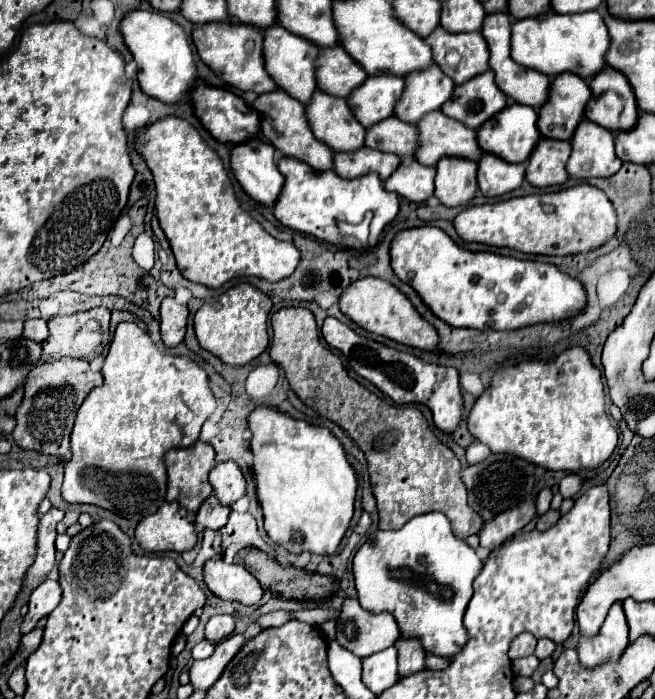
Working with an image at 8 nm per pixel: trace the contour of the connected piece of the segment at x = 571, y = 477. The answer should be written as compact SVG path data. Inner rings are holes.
M568 474L562 478L560 482L560 494L564 498L574 498L576 492L580 490L580 484L582 484L582 478L578 474Z

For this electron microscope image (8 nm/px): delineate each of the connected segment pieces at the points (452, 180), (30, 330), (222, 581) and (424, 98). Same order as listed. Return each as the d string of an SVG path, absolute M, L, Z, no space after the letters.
M440 158L434 196L444 206L466 206L478 190L476 170L478 164L468 158Z
M38 318L38 320L26 320L24 322L24 338L34 340L34 342L44 342L44 338L48 336L48 324L46 320Z
M210 558L204 564L204 582L212 594L220 596L222 600L238 600L240 604L258 604L262 594L264 594L264 588L258 586L256 578L244 566L226 564L222 558Z
M436 64L428 66L428 70L406 74L404 82L406 86L396 102L394 116L410 124L428 112L440 110L454 90L454 82Z

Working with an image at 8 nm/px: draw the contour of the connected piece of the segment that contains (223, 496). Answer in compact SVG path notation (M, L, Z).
M232 460L220 462L220 464L216 464L216 468L212 468L210 484L214 488L212 490L214 496L220 500L220 504L226 504L226 506L246 494L244 476L242 476L240 468L236 466L236 462L232 462Z

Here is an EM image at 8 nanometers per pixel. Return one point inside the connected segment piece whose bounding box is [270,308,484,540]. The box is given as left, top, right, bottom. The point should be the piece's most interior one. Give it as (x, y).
(411, 471)

